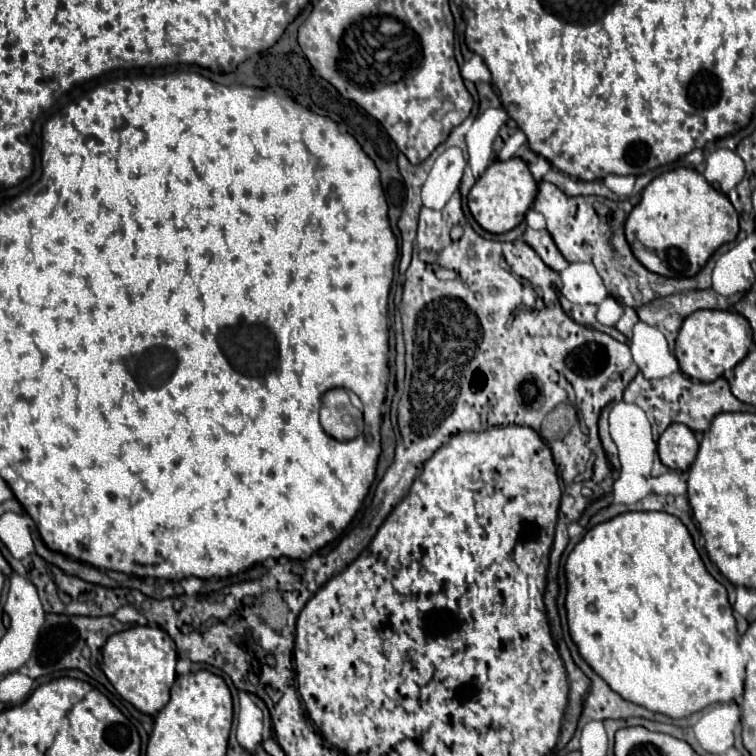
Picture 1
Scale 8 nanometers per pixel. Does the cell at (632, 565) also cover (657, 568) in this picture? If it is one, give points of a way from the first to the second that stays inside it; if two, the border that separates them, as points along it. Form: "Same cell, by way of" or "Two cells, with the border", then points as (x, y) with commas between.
Same cell, by way of (645, 567)

